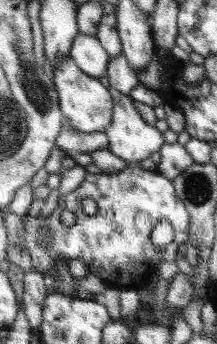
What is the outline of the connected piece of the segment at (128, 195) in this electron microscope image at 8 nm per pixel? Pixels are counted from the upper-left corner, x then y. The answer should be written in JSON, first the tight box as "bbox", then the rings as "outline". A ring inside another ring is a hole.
{"bbox":[24,169,190,291],"outline":[[[129,169],[121,170],[121,175],[125,173],[125,179],[119,177],[118,174],[95,174],[87,172],[84,181],[78,188],[71,191],[69,194],[62,195],[59,198],[59,204],[55,207],[52,214],[49,214],[45,220],[39,221],[34,218],[24,219],[24,238],[27,249],[31,254],[31,261],[33,261],[34,270],[39,270],[41,273],[49,273],[51,269],[57,268],[58,261],[71,261],[79,259],[83,261],[88,267],[91,275],[95,275],[101,281],[107,283],[107,287],[111,289],[122,291],[143,289],[150,282],[151,278],[157,275],[158,265],[163,260],[168,262],[175,261],[177,248],[182,243],[186,243],[189,239],[190,230],[190,215],[186,210],[184,203],[176,196],[172,180],[165,179],[165,176],[156,170],[143,171],[143,185],[133,185],[133,171]],[[91,197],[97,203],[97,212],[95,215],[86,215],[81,210],[81,199]],[[70,218],[75,221],[73,226],[65,226],[62,224],[63,220]],[[160,221],[167,221],[171,223],[175,230],[175,237],[171,243],[168,243],[162,250],[158,250],[153,243],[151,243],[151,230]],[[44,229],[48,229],[50,233],[50,246],[46,249],[40,244]]]}

